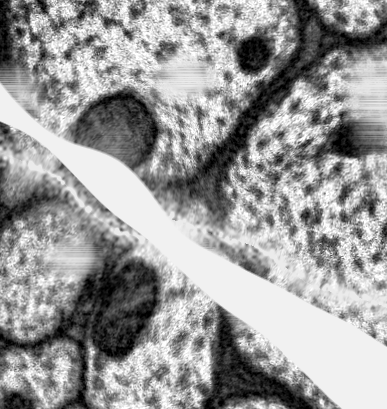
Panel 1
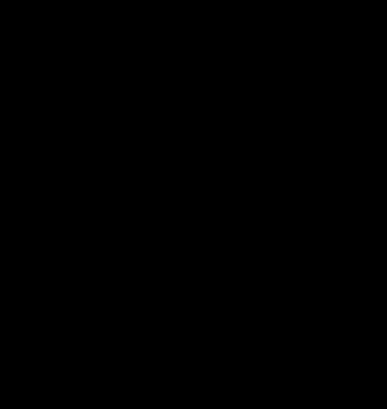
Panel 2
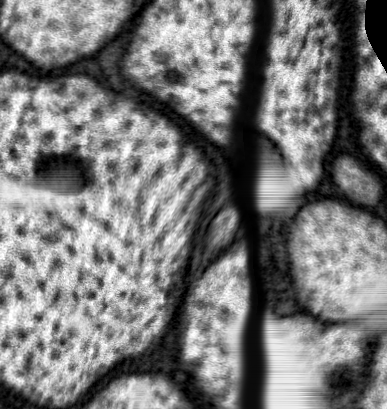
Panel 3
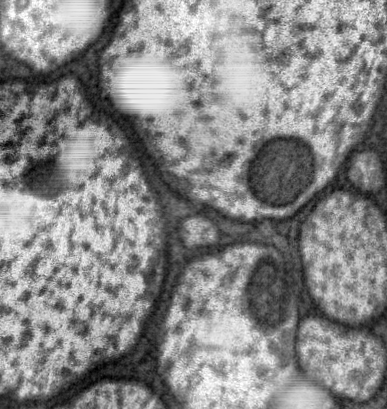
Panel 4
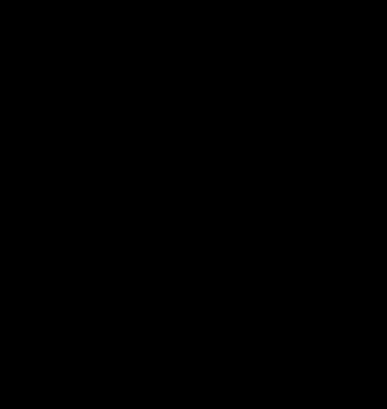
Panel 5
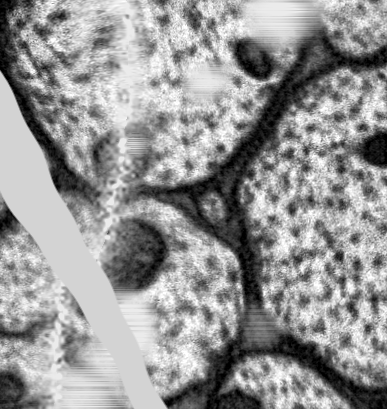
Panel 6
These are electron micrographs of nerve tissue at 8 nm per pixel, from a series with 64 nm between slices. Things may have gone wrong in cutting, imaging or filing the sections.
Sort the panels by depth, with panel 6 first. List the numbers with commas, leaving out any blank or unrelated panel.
6, 1, 3, 4

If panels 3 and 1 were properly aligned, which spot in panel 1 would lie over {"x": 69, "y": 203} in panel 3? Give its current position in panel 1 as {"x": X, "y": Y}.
{"x": 348, "y": 166}

